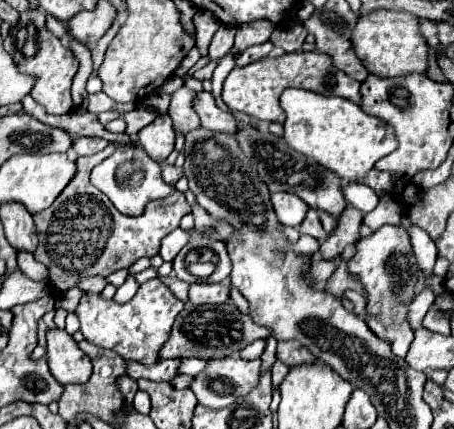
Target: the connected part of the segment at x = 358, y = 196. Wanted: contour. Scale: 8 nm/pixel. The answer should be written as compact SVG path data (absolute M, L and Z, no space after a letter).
M347 183L347 185L343 185L343 195L345 195L345 199L353 205L353 207L357 207L357 209L361 209L363 213L369 213L371 209L375 209L377 207L377 203L379 203L379 195L371 189L371 187L367 187L367 185L363 185L363 183Z

